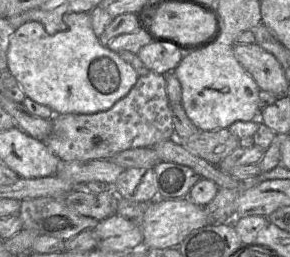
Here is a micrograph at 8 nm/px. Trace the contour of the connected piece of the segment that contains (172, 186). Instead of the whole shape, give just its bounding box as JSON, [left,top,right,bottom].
[154,161,201,199]

